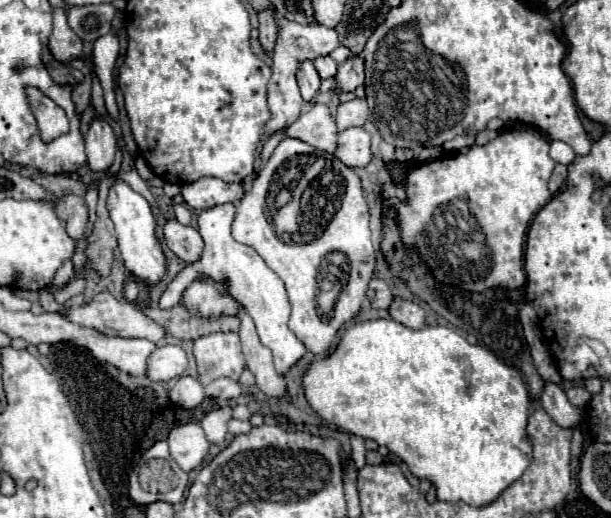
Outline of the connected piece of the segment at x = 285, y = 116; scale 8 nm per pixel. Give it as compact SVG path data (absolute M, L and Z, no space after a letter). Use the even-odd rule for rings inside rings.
M280 17L278 25L278 41L276 41L276 53L272 57L272 79L268 83L268 107L272 117L262 127L262 135L274 135L278 131L284 131L290 123L294 123L302 113L302 97L296 85L296 65L304 59L316 59L320 55L328 55L332 49L338 47L338 37L334 29L322 27L322 25L300 25L294 21L284 21Z

